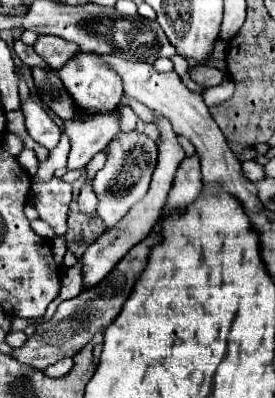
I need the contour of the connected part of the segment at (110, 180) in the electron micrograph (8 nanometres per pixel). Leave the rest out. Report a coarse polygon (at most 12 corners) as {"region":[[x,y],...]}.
{"region":[[119,133],[95,175],[97,215],[111,229],[147,195],[157,145]]}

